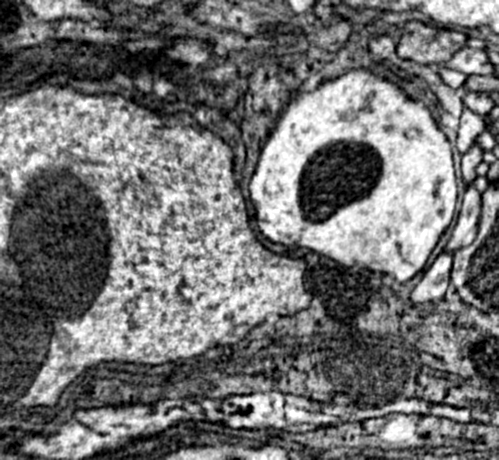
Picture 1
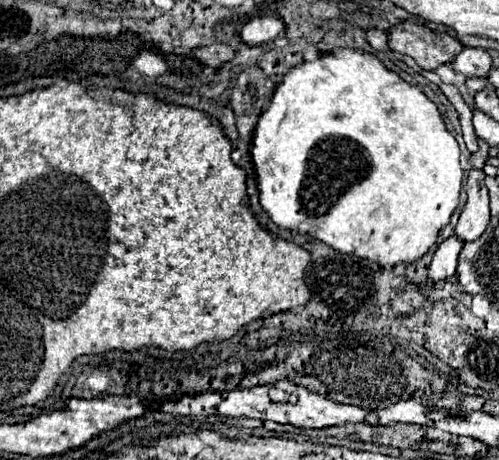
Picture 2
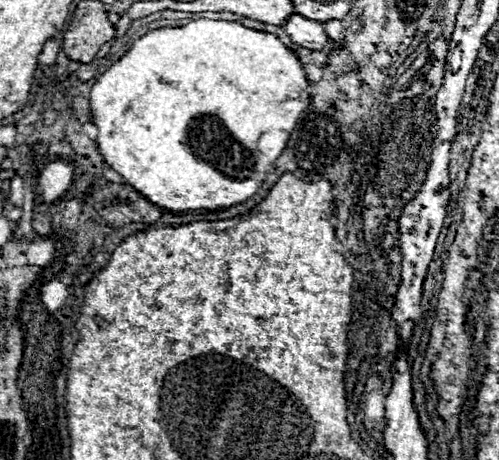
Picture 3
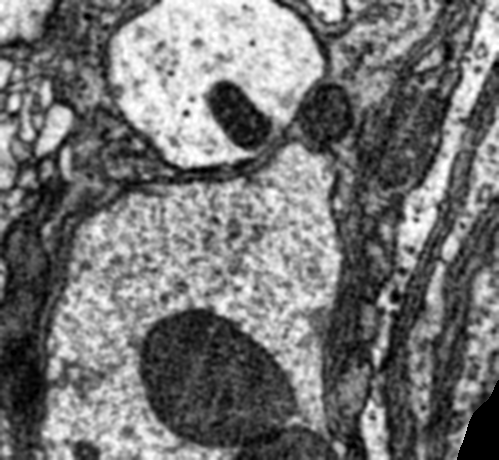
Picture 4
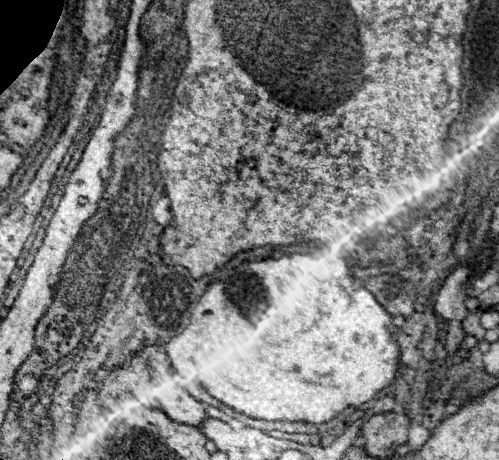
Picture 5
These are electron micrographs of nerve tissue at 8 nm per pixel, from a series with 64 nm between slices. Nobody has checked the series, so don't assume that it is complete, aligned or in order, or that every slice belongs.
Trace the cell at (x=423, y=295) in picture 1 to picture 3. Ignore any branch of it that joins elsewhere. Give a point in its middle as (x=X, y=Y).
(x=305, y=33)

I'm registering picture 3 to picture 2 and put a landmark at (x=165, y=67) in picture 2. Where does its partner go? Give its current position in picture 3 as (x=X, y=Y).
(x=66, y=281)

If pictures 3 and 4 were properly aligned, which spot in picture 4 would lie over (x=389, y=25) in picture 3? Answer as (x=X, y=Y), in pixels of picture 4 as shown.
(x=416, y=12)

